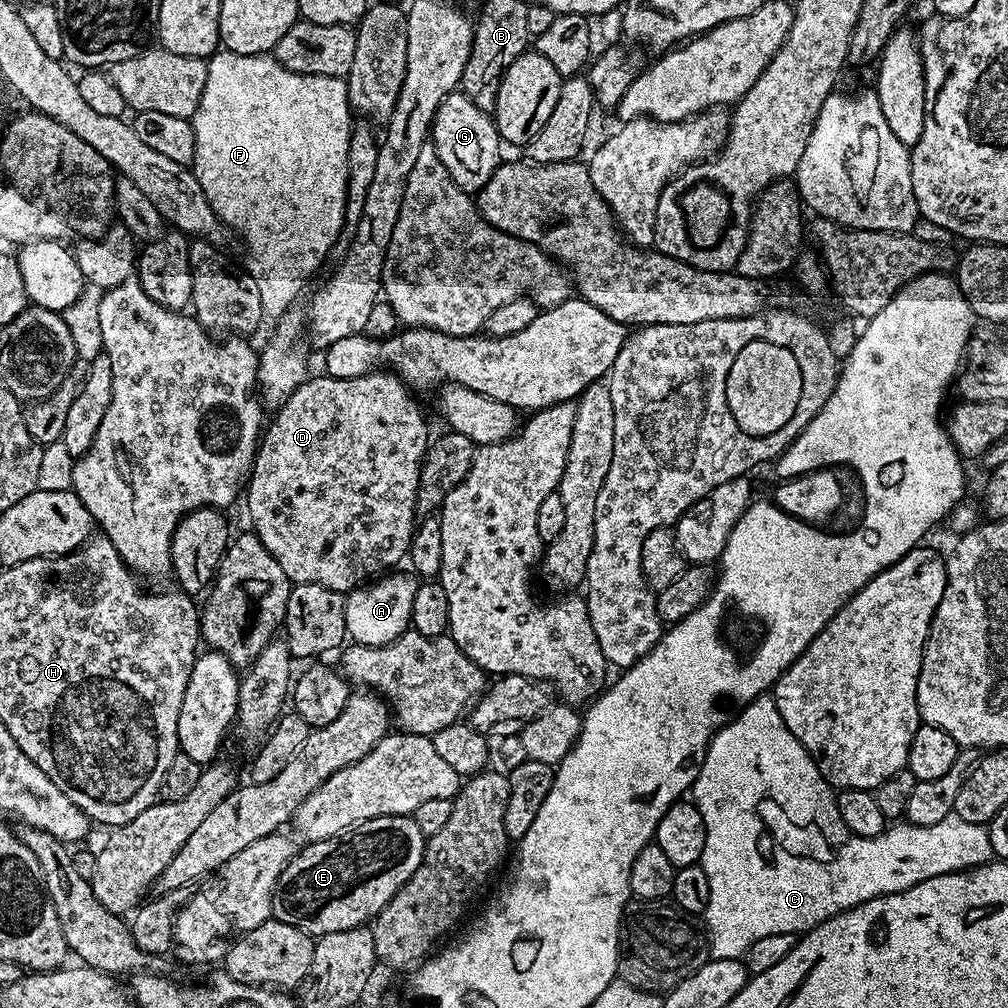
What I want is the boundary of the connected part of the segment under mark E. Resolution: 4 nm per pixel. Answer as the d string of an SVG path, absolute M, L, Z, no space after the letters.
M412 816L370 818L336 836L305 843L278 878L271 919L286 922L313 938L367 925L367 920L388 908L390 898L418 870L425 843Z

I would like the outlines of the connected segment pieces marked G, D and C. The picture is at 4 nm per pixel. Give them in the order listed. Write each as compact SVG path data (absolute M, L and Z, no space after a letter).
M459 90L445 98L438 106L436 117L432 120L430 142L435 146L442 166L448 171L448 177L460 189L469 194L479 194L502 163L502 157L500 157L502 141L496 133L495 119L489 113L483 112L478 106L474 106L474 102L470 102L470 98L466 98L464 93Z
M388 370L366 372L358 378L334 378L327 374L313 375L299 384L288 395L283 404L275 409L272 421L267 421L258 440L255 456L252 458L250 475L246 480L246 496L248 492L248 516L252 519L251 531L274 554L278 566L286 573L286 578L293 584L317 584L326 586L335 592L349 593L363 585L369 578L392 570L399 560L408 555L408 547L412 541L412 533L418 523L416 495L418 494L418 478L420 467L424 461L424 453L428 451L430 435L424 416L416 408L400 408L404 404L405 385L399 376Z
M768 694L759 696L757 700L747 704L745 708L741 708L739 712L735 713L734 719L720 728L712 737L712 741L706 745L706 751L699 761L696 779L691 781L691 792L693 796L691 799L706 822L706 846L700 864L706 870L706 879L710 881L710 902L702 913L702 920L706 925L711 955L716 958L721 956L743 957L746 949L754 942L758 942L758 938L766 938L766 934L803 934L814 926L826 922L831 916L836 916L839 912L844 912L867 900L901 892L918 882L926 882L930 878L938 878L942 874L980 868L993 859L987 827L974 822L966 822L966 818L955 814L942 818L942 822L934 822L930 826L896 822L885 827L884 832L874 838L862 838L851 832L846 826L846 822L842 822L842 814L838 814L832 785L822 778L818 766L812 761L810 754L802 746L802 742L798 742L798 738L794 738L794 734L790 734L790 730L782 722L782 714L778 714L776 701Z

